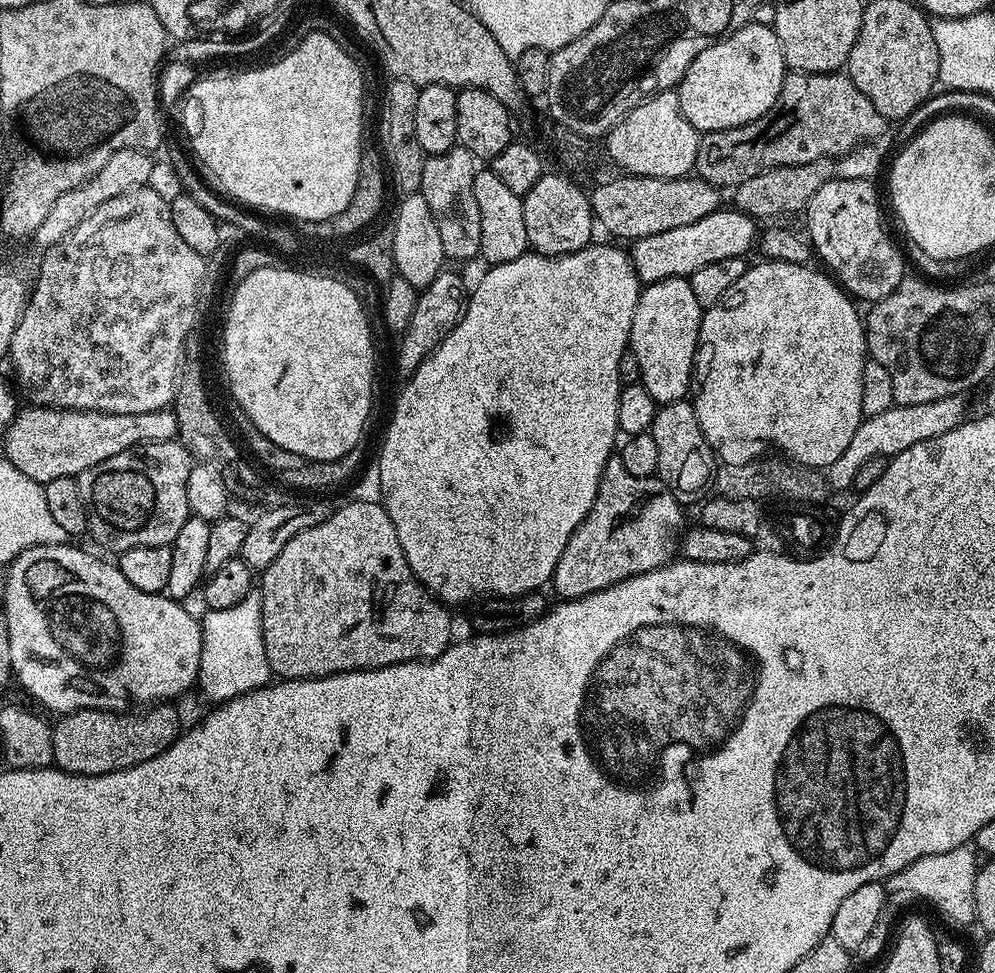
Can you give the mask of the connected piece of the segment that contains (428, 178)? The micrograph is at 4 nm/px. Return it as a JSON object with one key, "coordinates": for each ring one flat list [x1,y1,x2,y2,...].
{"coordinates":[[459,146,437,156,428,156,424,161,419,195,426,198,426,206,430,206,434,222,438,222,442,250,449,261,472,260,480,256,482,217,478,214,478,202,474,198,474,174,477,170,477,157]]}

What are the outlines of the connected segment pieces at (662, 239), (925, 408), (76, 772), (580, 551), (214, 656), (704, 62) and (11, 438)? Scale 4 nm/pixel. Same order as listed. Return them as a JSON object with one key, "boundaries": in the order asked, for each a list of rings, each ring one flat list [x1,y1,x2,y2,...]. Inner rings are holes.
{"boundaries":[[[721,207,698,222,690,222,690,226,662,230,662,234,650,234,631,241,630,255,638,279,644,284,653,284,671,276,687,278,709,262,718,262,721,258,747,257,748,251,751,248,753,251,758,240,757,221,743,210,729,208]],[[963,395,938,398,934,402,922,402,918,406,893,404,890,410,882,414,864,416,858,430,854,430,854,438,850,438,850,446,842,450,842,455,834,458,834,462,826,470,828,487,833,493,852,488,854,474,870,458,887,456,889,458,902,454,910,446,918,446,918,442,926,442,930,438,938,438,950,430,954,430,965,419]],[[156,702,143,710,113,710,104,712,101,708,83,708,59,717,52,724,54,738,53,765,72,776,101,776,118,770,126,770,162,754,176,740,182,731,177,705,172,702]],[[614,454,606,462,606,470,602,470,598,494,594,498,594,506,590,506,590,514,586,514,574,534,570,534,570,542,566,542,566,550,562,550,562,558,554,570,550,588,557,592,560,600,577,600,669,563,677,555,678,541,685,527,683,511,685,509,680,501,674,498,674,494,670,494,670,490,660,479,634,478,634,474,630,474,630,470,622,466,619,455]],[[253,590,238,606,217,612,205,611,202,616,204,645,200,655,200,669,196,684,200,692,212,702,233,700,235,696,262,688,273,679,274,673,266,658,266,642,262,642,262,598]],[[749,22,702,50,678,85,680,109,697,133,730,130,762,118,782,90,786,65,775,27]],[[28,406,17,411,11,424,2,432,4,437,3,459,9,460,26,478,34,478,39,484,54,482,54,478,71,476,78,478,86,470,98,466,98,462,106,462,106,458,114,458,114,454,122,454,122,450,137,448,140,444,153,444,176,440,179,424,171,407,159,408,146,414,106,414,105,412,67,412,61,408,41,408]]]}

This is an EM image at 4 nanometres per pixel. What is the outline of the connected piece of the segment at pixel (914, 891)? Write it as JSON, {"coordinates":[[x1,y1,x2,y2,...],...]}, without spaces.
{"coordinates":[[969,847,955,848,946,854,932,854,920,858,917,862,911,863,908,868,903,868,885,881,885,891,889,895,906,894,933,904,938,911,958,924,972,924,975,921,976,911,974,910,974,882,978,871,978,860,975,853]]}

